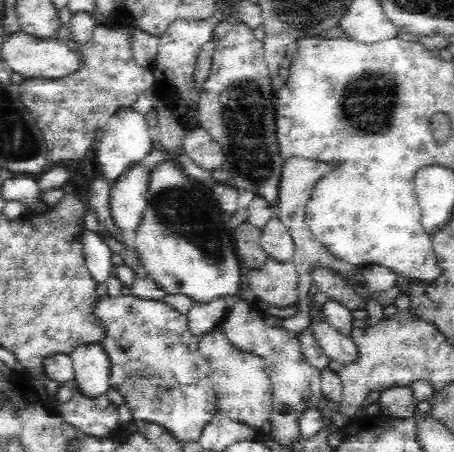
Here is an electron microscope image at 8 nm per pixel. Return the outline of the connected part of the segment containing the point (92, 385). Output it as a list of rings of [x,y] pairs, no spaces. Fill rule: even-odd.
[[[84,344],[72,354],[74,360],[74,382],[80,392],[88,398],[98,398],[112,386],[112,358],[104,344]]]

